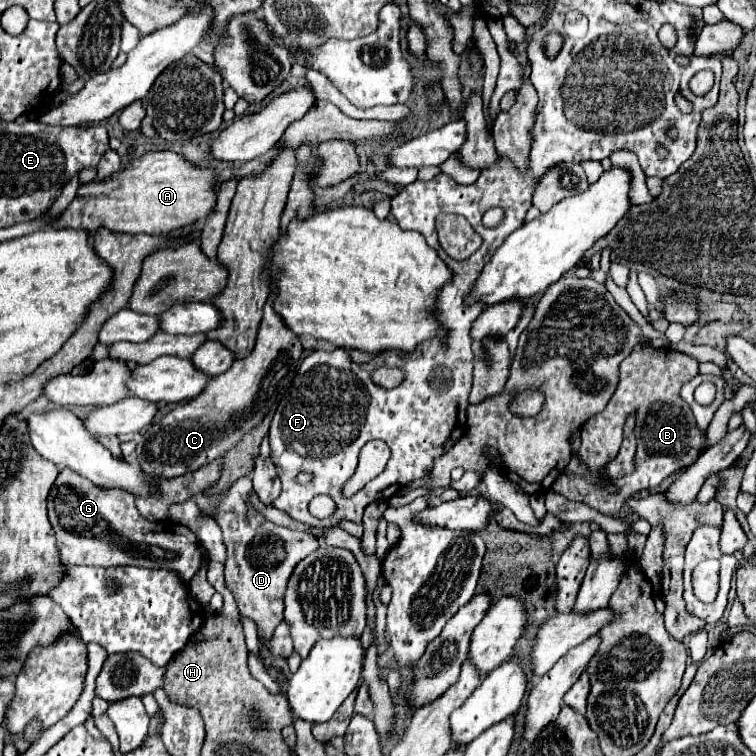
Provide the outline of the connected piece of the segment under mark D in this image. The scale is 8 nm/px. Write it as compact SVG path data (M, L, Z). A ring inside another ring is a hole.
M244 476L238 482L234 482L228 490L224 490L222 494L210 496L208 492L204 492L202 496L194 496L194 502L206 510L212 506L220 506L220 514L216 518L216 522L222 528L224 534L224 544L228 548L228 560L226 560L226 588L234 594L236 602L238 602L238 610L240 616L252 618L258 626L258 640L260 640L260 656L264 660L266 666L274 666L282 672L282 676L278 678L280 688L286 688L286 680L288 680L288 662L286 658L278 658L272 656L268 646L264 642L268 642L274 634L274 628L284 620L282 612L284 612L284 590L288 584L288 578L292 576L292 570L298 566L298 562L302 562L312 550L318 548L318 540L312 538L308 532L294 532L282 526L272 524L270 520L264 518L264 514L252 506L248 502L252 494L252 478Z

